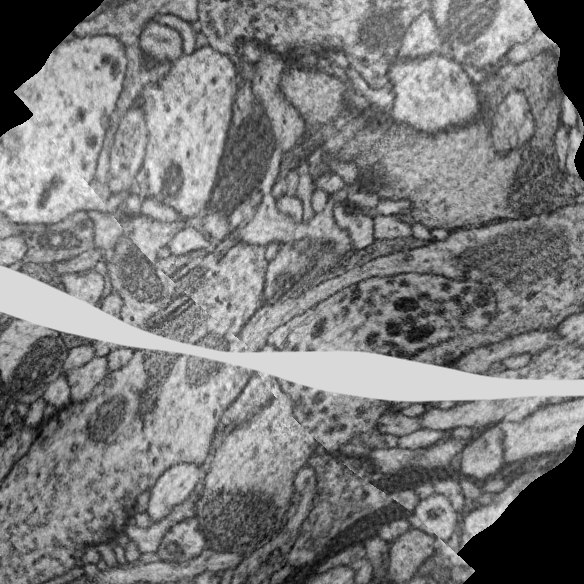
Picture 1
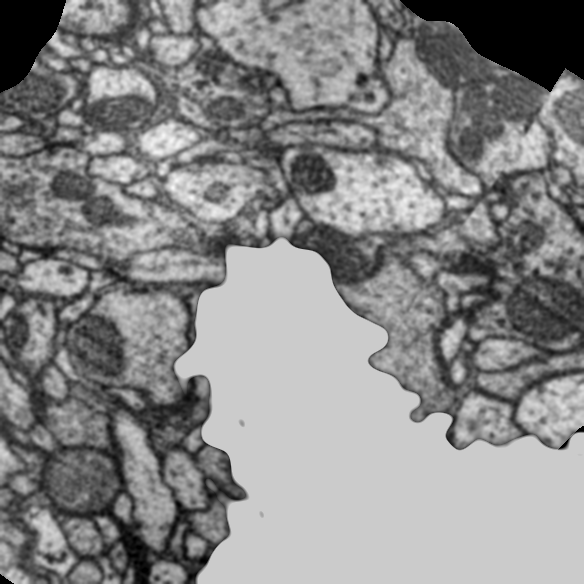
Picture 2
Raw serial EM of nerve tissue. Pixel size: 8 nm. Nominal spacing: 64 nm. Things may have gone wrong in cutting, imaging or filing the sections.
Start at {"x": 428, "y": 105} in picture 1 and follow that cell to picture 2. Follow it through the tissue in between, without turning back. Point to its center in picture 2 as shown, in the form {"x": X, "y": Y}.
{"x": 482, "y": 432}

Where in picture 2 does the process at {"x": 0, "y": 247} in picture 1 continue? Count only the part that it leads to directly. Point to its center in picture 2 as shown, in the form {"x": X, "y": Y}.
{"x": 170, "y": 49}

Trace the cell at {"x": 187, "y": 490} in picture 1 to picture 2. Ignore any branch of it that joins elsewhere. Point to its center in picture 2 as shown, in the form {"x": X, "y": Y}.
{"x": 59, "y": 277}

